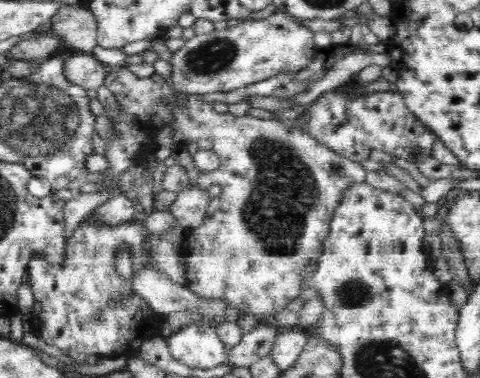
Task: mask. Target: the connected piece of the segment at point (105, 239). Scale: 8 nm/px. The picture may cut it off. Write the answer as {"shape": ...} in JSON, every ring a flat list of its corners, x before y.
{"shape":[[83,219,78,227,73,231,73,236,66,243,65,262,63,264,49,263,42,255,34,255,28,262,29,284,35,296,33,309,27,318,31,323,35,334,44,340,47,345,59,348,68,353,72,359,86,362,87,355,98,355,117,359,117,357,131,358,140,351,144,341,160,336,160,330,165,323,165,316,157,314,143,297,135,293,134,281,123,279,117,272,115,266,115,255,121,249,121,245,126,245,131,250,132,258,135,261,135,275,142,269,155,267,151,261,151,256,147,254,148,229,139,221,121,222,111,226,103,222,87,222]]}

